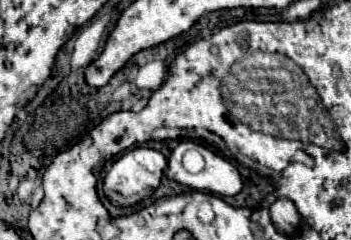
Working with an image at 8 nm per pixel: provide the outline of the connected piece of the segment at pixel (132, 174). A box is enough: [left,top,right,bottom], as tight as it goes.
[104,148,166,206]

